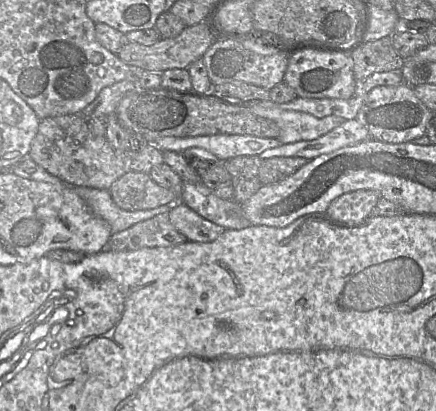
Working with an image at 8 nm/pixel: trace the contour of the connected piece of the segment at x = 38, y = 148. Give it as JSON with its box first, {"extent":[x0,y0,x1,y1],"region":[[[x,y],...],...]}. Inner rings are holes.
{"extent":[27,115,127,190],"region":[[[81,115],[40,120],[27,157],[68,186],[108,190],[117,178],[127,172],[124,155],[114,151],[104,137],[93,136],[84,130]]]}

